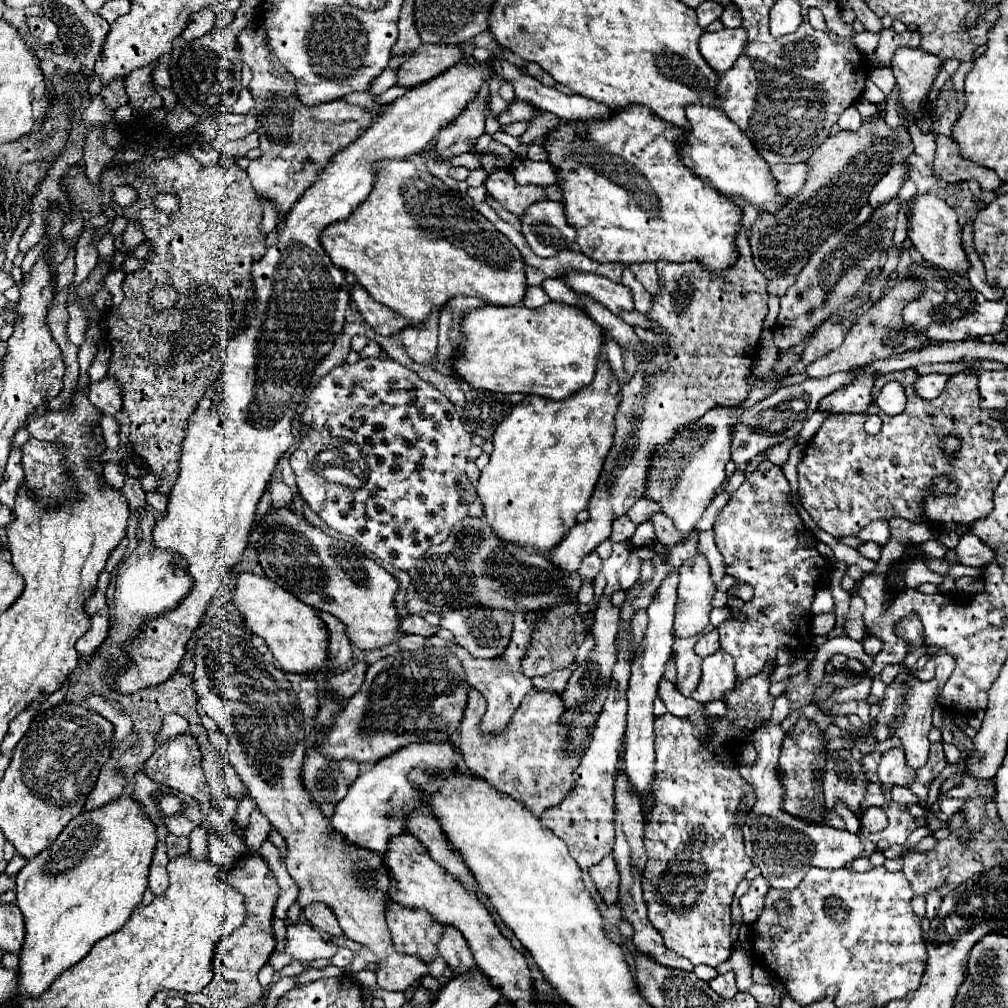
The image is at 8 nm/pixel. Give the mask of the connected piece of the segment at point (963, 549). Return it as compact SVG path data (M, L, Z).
M964 534L954 552L956 552L958 562L964 566L980 568L980 566L986 566L988 562L992 562L992 558L994 558L994 552L972 534Z

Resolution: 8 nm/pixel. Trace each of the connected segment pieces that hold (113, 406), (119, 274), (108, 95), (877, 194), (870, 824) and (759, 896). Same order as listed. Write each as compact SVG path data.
M112 376L92 382L90 390L88 390L88 398L102 414L114 416L122 410L122 390L120 390L120 384L116 382L116 378L112 378Z
M122 268L114 270L112 274L108 274L108 292L112 294L112 306L118 306L122 300L122 280L124 280L126 272L122 272Z
M118 80L118 82L114 82L112 86L104 88L104 90L102 90L102 100L104 100L104 104L106 104L110 110L116 110L118 106L128 104L128 96L126 96L126 92L124 92L124 82Z
M892 162L888 174L874 186L870 198L868 198L868 204L874 210L878 210L880 206L886 206L890 200L894 200L904 184L904 180L908 178L908 162Z
M870 806L864 810L864 816L862 816L862 826L868 830L868 832L880 832L888 826L888 816L884 814L882 808L876 808L876 806Z
M758 876L750 882L748 892L740 898L742 912L744 912L744 924L752 926L752 922L756 922L756 918L760 918L768 890L770 890L770 886L768 886L768 880L764 876Z

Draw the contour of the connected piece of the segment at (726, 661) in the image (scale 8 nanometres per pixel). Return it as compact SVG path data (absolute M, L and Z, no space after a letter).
M716 650L714 654L706 656L702 660L702 678L692 692L692 698L696 702L708 702L722 698L724 692L734 688L736 682L736 672L734 672L734 662L730 654L724 654L724 650Z

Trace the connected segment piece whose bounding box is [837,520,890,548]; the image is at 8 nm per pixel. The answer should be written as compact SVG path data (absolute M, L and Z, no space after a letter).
M878 520L878 522L870 522L864 530L860 530L860 534L856 536L848 536L843 538L837 538L837 541L844 543L852 548L864 544L864 542L876 542L880 546L884 546L890 538L890 528L888 528L888 522L886 520Z

